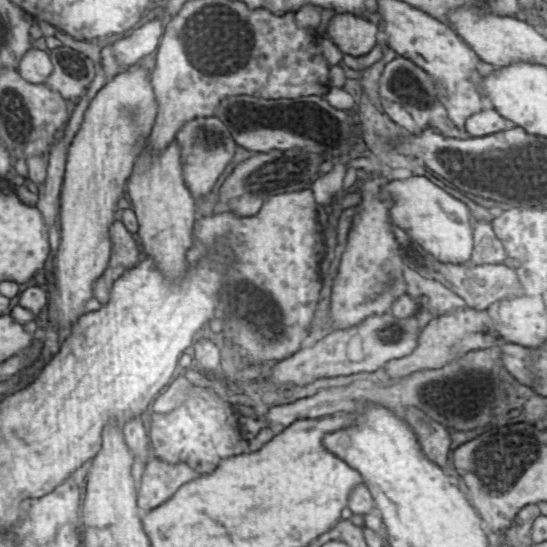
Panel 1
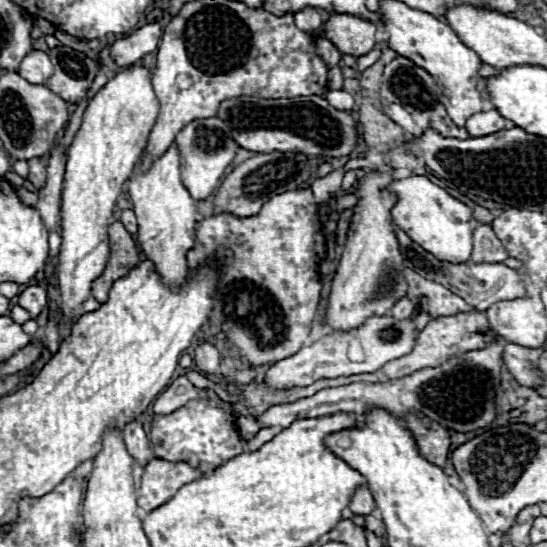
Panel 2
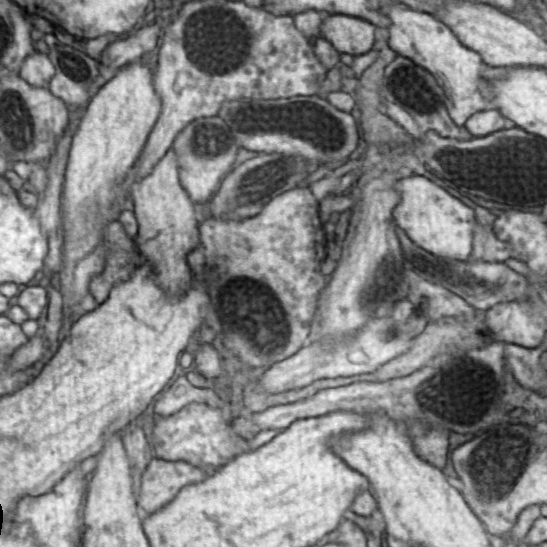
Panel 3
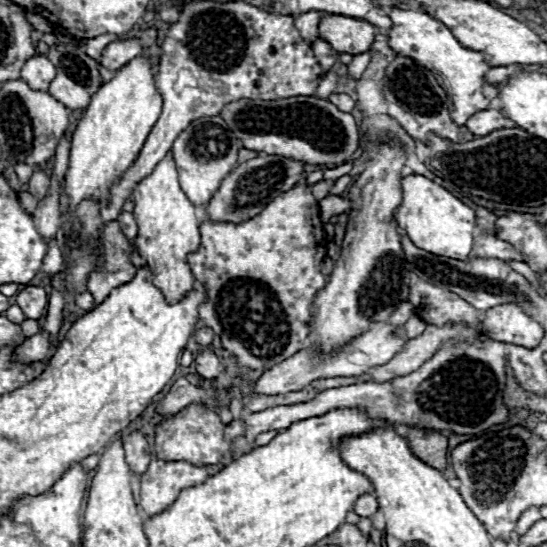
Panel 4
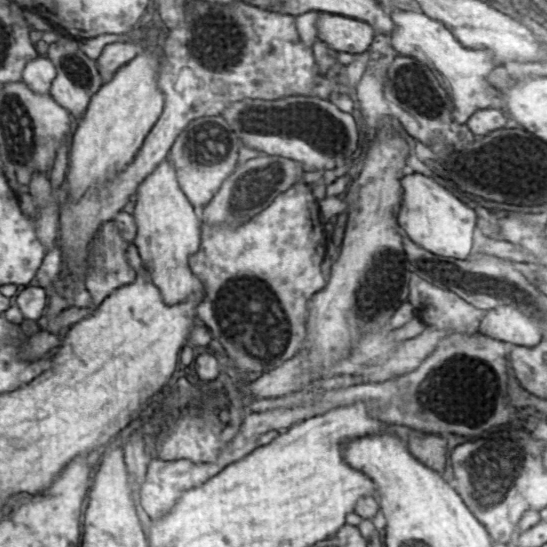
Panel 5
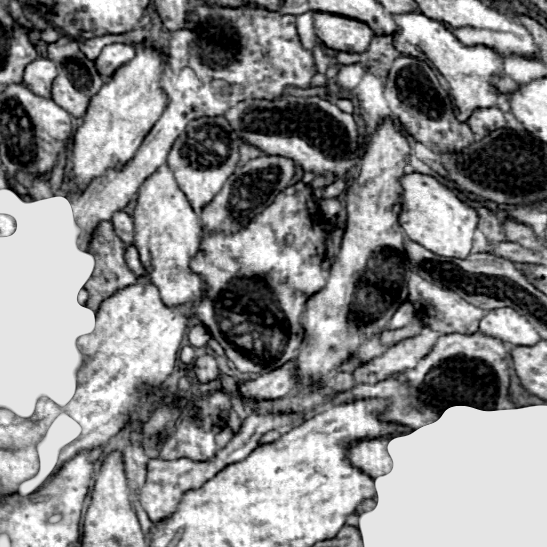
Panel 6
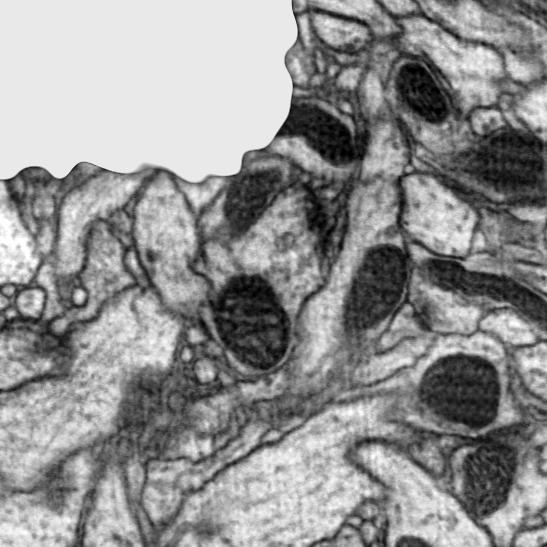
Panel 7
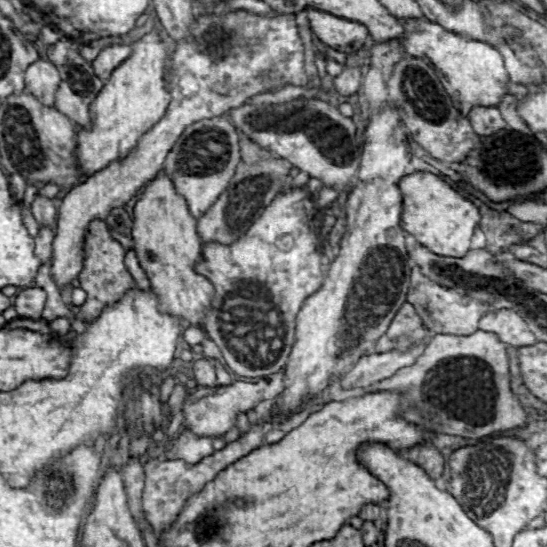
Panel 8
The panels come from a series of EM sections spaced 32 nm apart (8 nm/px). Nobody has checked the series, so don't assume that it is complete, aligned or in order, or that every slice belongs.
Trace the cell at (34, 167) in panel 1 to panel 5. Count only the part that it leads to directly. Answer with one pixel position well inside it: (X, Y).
(41, 191)

